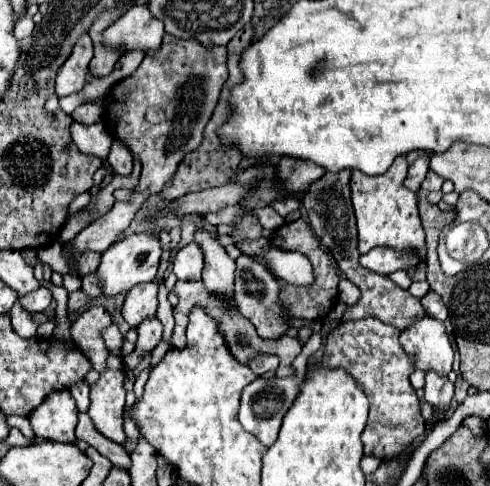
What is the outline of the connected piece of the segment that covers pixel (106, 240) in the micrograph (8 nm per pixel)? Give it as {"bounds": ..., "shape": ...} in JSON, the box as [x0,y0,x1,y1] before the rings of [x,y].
{"bounds":[66,33,226,257],"shape":[[[166,33],[160,49],[148,51],[136,73],[116,83],[108,95],[104,95],[104,121],[142,161],[142,173],[134,187],[134,195],[128,201],[116,201],[106,215],[98,217],[90,227],[78,233],[74,241],[66,243],[66,257],[86,249],[108,249],[130,225],[136,211],[172,179],[182,157],[200,145],[204,127],[212,117],[226,79],[226,47],[204,47],[196,41],[176,39]]]}

